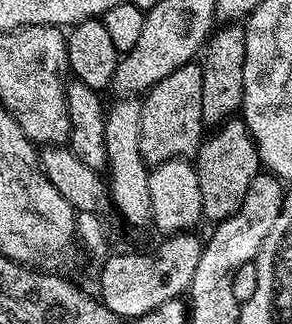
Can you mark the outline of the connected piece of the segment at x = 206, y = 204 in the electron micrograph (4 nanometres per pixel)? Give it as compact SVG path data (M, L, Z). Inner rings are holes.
M231 119L217 126L214 133L203 140L196 154L196 168L199 177L200 199L202 200L202 217L210 223L217 223L236 215L244 203L244 195L248 195L252 179L260 172L258 148L254 146L252 135L246 130L246 122L241 119Z

